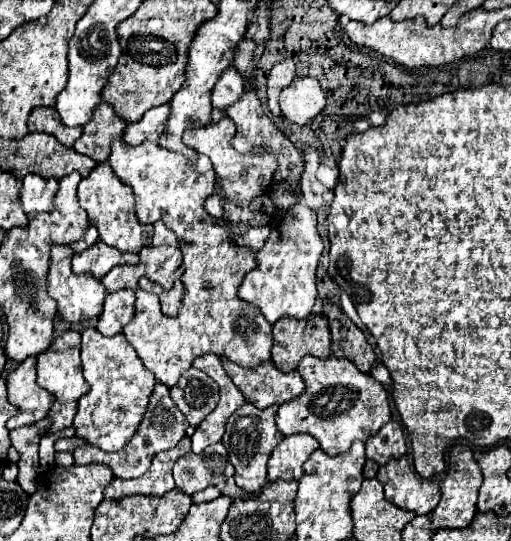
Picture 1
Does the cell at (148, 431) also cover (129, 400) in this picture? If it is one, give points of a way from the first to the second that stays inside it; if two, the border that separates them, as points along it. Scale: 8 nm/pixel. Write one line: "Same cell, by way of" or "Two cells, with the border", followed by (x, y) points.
Two cells, with the border (87, 444), (97, 446), (97, 448), (110, 453), (118, 452), (121, 448), (124, 448), (137, 433), (144, 413), (147, 411), (149, 398), (158, 381)

